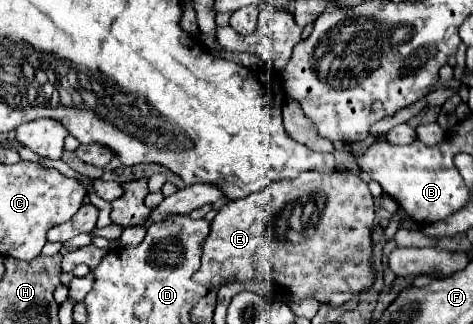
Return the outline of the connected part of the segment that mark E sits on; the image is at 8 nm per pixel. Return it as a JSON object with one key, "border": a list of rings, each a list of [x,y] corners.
{"border":[[[307,171],[291,181],[269,183],[263,191],[229,201],[219,209],[211,221],[211,233],[203,243],[201,267],[195,273],[195,281],[205,283],[211,291],[215,291],[217,285],[227,279],[271,279],[299,299],[315,297],[321,303],[339,307],[353,295],[369,289],[373,283],[373,273],[369,267],[373,217],[373,197],[369,187],[355,173]]]}

